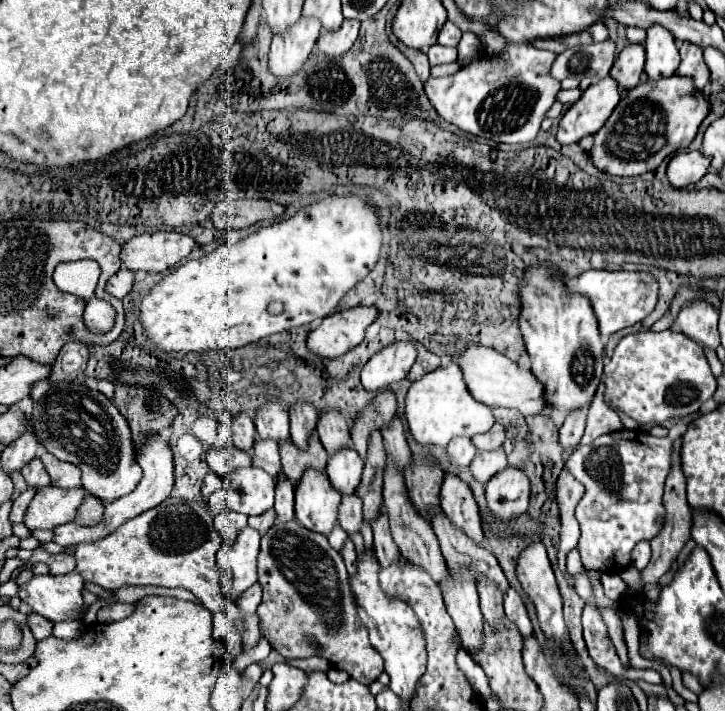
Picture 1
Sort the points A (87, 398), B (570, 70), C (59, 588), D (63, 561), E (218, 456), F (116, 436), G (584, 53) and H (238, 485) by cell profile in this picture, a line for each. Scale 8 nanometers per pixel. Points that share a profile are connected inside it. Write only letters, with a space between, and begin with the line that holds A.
A F
B G
C
D
E
H

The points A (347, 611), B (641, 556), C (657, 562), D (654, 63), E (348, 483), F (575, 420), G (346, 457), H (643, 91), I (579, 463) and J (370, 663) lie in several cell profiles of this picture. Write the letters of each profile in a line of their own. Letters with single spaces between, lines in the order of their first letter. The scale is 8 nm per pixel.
A J
B
C
D
E G
F
H
I

